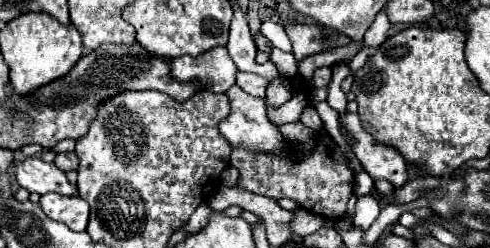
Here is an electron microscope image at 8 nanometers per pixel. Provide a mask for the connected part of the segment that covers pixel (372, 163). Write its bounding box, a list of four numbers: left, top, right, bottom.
[339,113,409,187]

